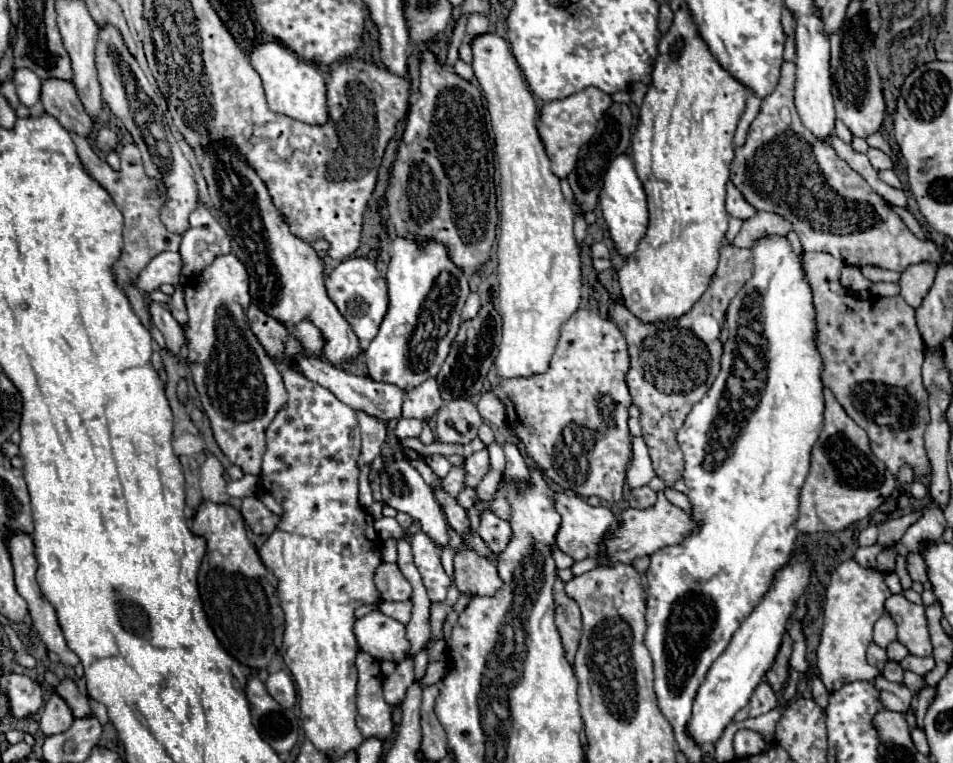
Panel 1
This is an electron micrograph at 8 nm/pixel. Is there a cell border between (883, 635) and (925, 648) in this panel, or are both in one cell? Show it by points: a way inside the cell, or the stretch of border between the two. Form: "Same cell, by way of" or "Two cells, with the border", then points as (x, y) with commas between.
Two cells, with the border (885, 611), (888, 611), (891, 614), (891, 617), (894, 619), (894, 622), (896, 623), (897, 641)

